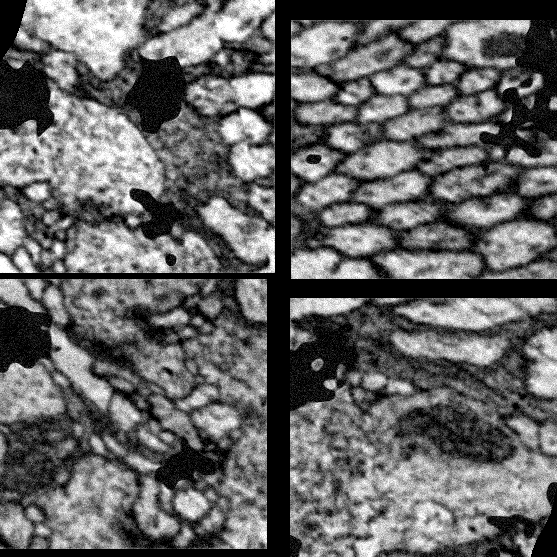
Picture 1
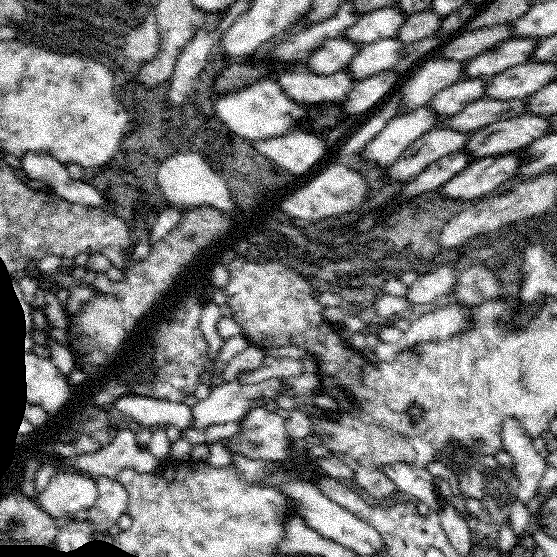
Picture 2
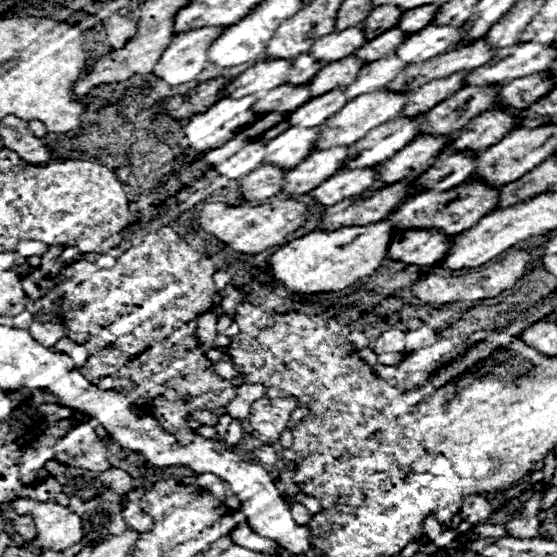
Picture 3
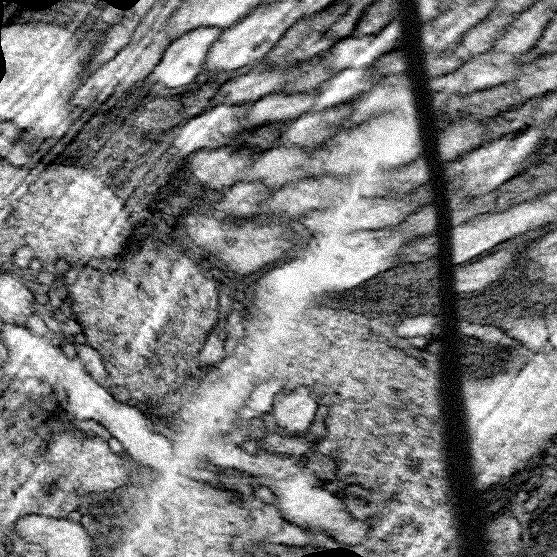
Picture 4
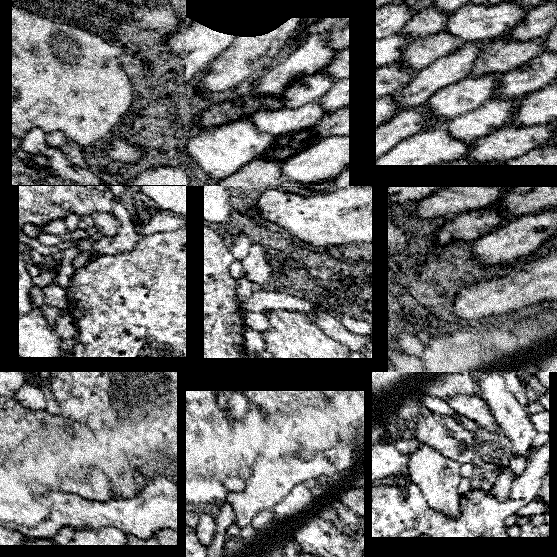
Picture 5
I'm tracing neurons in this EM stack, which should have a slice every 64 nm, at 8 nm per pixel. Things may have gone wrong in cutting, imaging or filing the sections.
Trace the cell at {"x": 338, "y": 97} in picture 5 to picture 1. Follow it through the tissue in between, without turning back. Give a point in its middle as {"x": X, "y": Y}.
{"x": 381, "y": 109}

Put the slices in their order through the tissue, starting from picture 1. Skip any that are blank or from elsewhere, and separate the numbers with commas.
1, 4, 3, 2, 5

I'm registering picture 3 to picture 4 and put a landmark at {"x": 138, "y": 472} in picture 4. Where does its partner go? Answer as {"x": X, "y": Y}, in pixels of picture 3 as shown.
{"x": 126, "y": 455}

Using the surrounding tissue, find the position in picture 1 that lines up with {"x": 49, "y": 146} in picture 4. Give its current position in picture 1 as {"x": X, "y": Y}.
{"x": 108, "y": 88}

